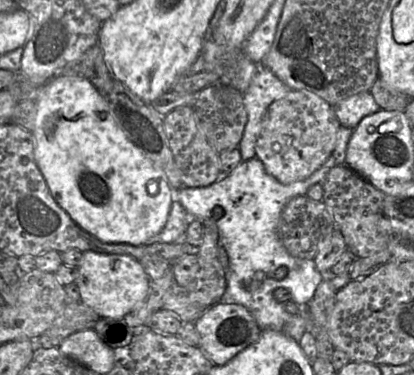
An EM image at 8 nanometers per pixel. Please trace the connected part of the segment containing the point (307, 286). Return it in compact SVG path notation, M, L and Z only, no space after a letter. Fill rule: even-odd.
M340 126L336 146L325 161L308 178L291 184L282 184L269 175L258 158L242 161L224 180L207 187L182 187L175 191L174 201L163 230L146 244L185 241L185 231L194 219L213 219L221 242L229 257L227 288L221 303L234 303L247 308L259 328L281 332L297 343L306 331L306 318L291 314L274 297L274 291L285 288L296 304L308 303L325 276L316 269L314 260L291 256L278 238L278 224L286 204L294 197L306 195L308 189L322 183L335 166L345 164L346 150L353 130Z

